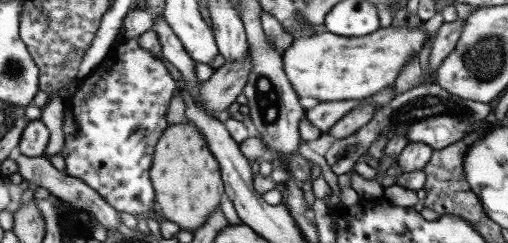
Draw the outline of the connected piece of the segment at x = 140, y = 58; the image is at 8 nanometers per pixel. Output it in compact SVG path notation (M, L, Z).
M139 37L115 39L101 64L80 80L75 93L69 95L64 110L65 138L60 155L65 160L65 173L80 178L117 212L127 212L135 217L141 214L147 218L155 206L155 191L149 174L155 145L168 127L167 110L179 88L163 61L139 45Z

